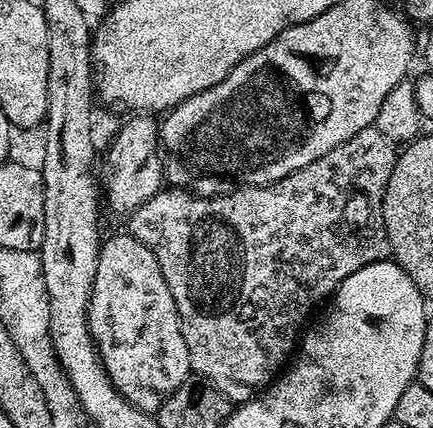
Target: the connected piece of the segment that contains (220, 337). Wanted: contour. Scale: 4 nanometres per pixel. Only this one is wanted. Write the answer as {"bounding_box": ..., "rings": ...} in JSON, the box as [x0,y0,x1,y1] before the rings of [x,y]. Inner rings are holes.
{"bounding_box":[127,126,397,405],"rings":[[[373,126],[354,134],[350,142],[342,142],[342,146],[334,146],[330,154],[322,154],[322,158],[310,162],[310,166],[286,178],[276,180],[273,184],[240,186],[222,196],[203,198],[185,192],[183,188],[168,186],[155,192],[149,200],[142,202],[142,206],[138,206],[130,213],[127,217],[127,231],[135,240],[142,242],[142,246],[146,246],[150,254],[158,258],[158,266],[162,266],[162,278],[166,278],[166,286],[170,286],[170,294],[180,315],[182,338],[186,338],[186,350],[192,363],[192,372],[200,375],[197,377],[213,384],[229,402],[235,402],[237,405],[246,403],[253,396],[263,392],[265,387],[272,383],[274,374],[279,373],[289,363],[294,345],[302,332],[300,324],[309,323],[308,315],[320,303],[323,305],[336,291],[336,287],[346,278],[350,278],[350,274],[354,274],[354,270],[362,270],[362,266],[370,266],[379,260],[389,259],[388,234],[382,218],[382,202],[386,194],[386,182],[390,182],[390,174],[394,170],[397,155],[394,144]]]}

